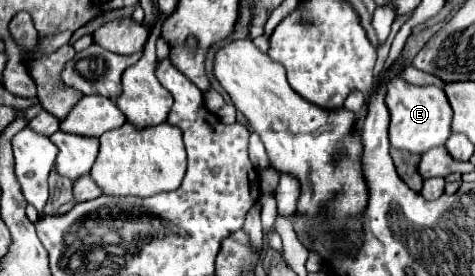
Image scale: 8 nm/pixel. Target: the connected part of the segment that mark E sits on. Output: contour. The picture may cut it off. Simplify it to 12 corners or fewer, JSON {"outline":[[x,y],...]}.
{"outline":[[395,75],[389,141],[423,155],[445,145],[453,111],[443,89]]}

